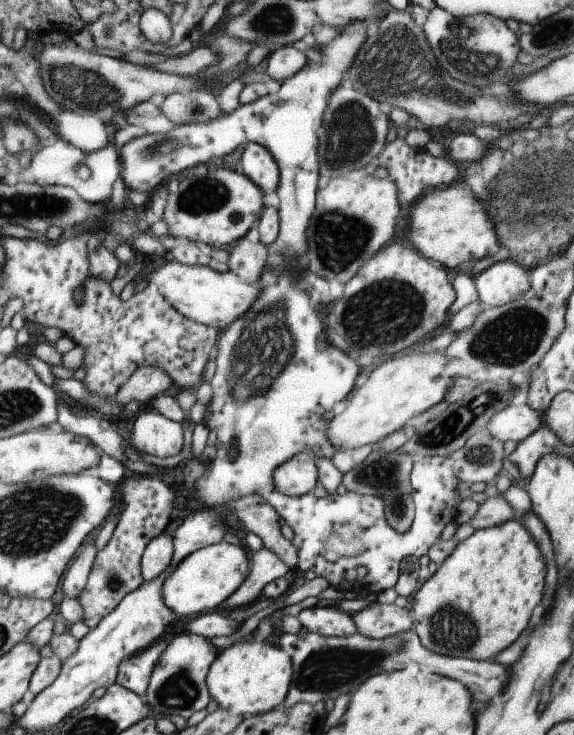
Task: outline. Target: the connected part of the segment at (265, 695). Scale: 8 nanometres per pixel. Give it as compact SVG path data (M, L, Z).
M252 634L227 648L220 649L209 666L206 686L212 700L232 714L264 714L282 705L292 684L292 660L272 643L253 639Z

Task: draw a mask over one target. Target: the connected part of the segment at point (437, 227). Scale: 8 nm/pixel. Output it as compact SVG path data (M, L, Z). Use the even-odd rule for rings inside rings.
M456 185L430 190L412 207L406 242L422 256L451 272L460 264L480 260L493 253L500 244L497 231L474 190Z

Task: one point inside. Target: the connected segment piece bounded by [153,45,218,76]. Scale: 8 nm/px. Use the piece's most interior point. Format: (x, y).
(198, 60)

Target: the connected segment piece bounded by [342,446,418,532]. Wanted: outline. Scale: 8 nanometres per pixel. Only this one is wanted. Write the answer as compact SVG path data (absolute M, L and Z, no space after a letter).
M375 446L366 460L362 460L350 472L342 474L342 484L350 492L367 497L377 496L382 498L384 517L388 525L392 526L396 532L406 532L406 530L410 530L415 517L415 504L412 500L414 488L410 484L410 475L416 460L418 460L416 456L404 454L401 448L386 451Z

